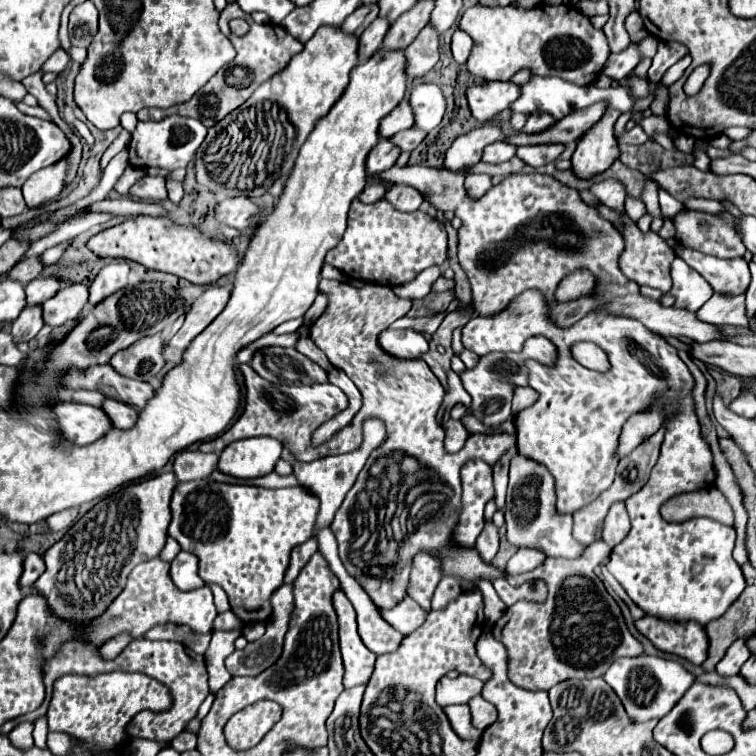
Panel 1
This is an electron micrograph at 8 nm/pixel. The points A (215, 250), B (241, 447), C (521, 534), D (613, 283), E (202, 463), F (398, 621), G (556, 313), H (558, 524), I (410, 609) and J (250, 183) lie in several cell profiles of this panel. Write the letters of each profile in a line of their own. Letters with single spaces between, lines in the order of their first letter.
A
B
C H
D G
E
F I
J

